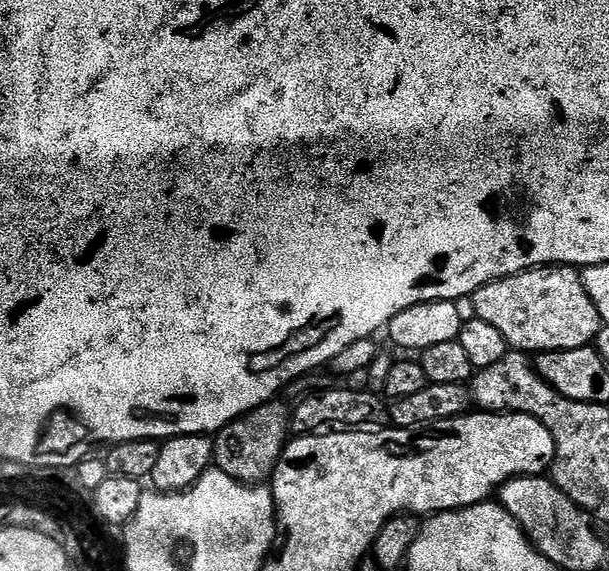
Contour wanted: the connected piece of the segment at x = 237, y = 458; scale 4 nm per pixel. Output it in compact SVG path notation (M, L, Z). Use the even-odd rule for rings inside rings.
M274 400L256 406L249 414L236 418L215 435L213 460L216 469L227 472L236 482L261 484L272 479L273 470L291 438L290 403Z

